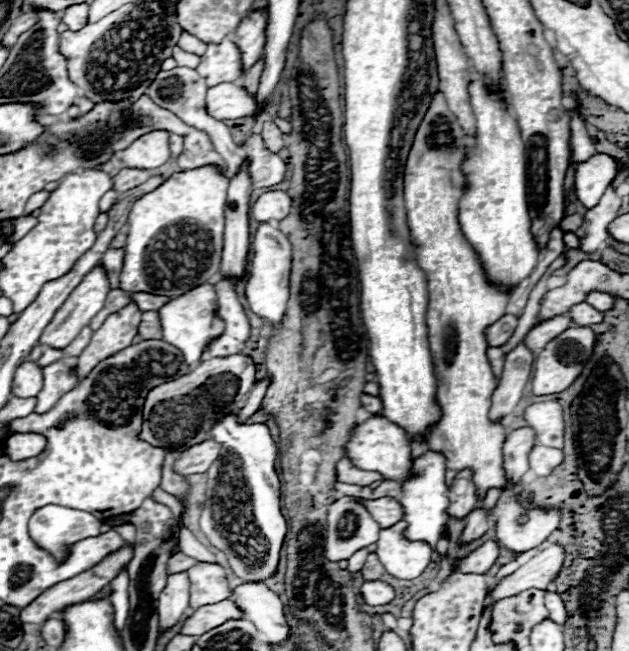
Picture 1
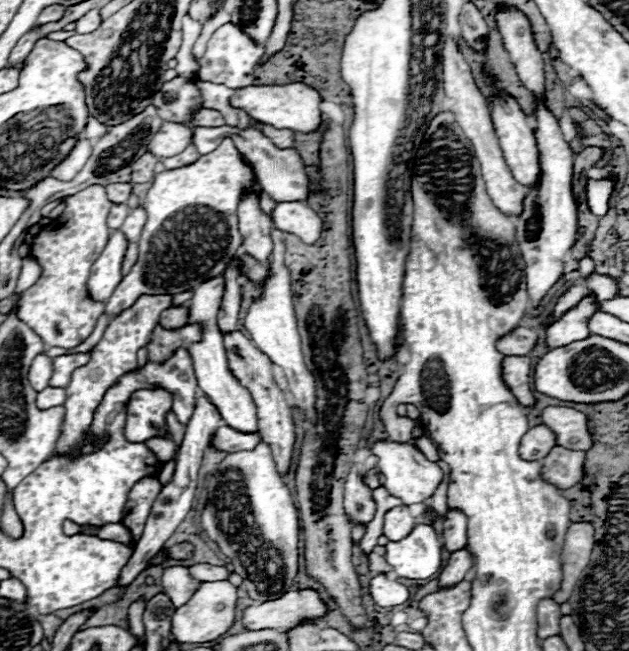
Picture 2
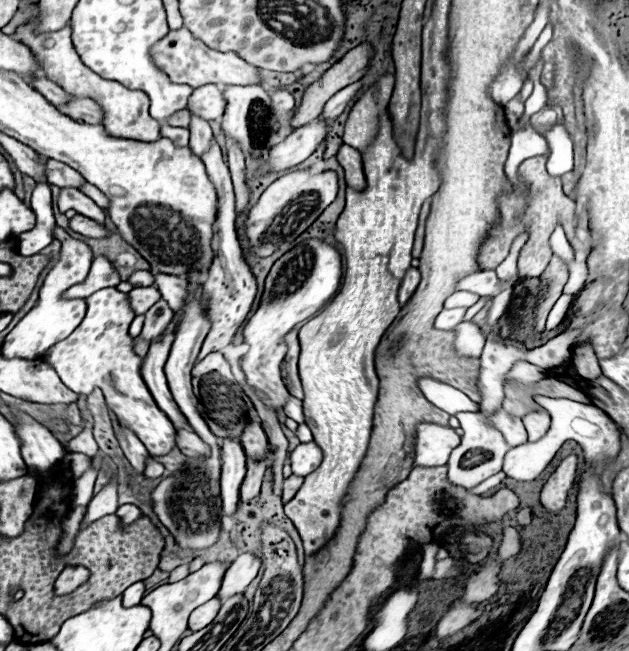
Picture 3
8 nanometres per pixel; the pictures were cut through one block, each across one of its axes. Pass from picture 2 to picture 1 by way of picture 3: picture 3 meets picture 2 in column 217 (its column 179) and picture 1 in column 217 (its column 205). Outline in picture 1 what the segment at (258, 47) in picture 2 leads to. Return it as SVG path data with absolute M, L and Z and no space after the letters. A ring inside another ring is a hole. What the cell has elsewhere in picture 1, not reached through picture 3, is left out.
M228 36L220 44L208 44L208 50L204 52L196 72L206 80L208 86L220 82L240 82L244 68L238 46Z

